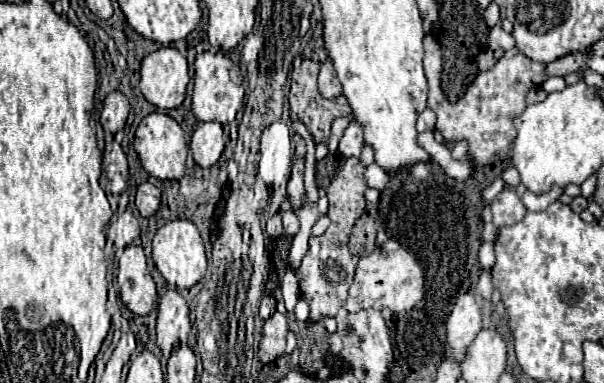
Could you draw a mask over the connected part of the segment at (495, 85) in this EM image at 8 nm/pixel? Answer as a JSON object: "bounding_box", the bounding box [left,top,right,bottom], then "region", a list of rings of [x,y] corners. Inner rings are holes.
{"bounding_box":[423,34,548,165],"region":[[[431,34],[425,36],[427,37],[423,41],[423,66],[430,92],[428,93],[427,106],[438,115],[436,129],[444,135],[444,139],[448,143],[458,143],[464,139],[468,143],[468,159],[474,165],[490,165],[498,159],[504,159],[510,153],[510,143],[516,137],[516,129],[512,125],[512,119],[524,111],[526,93],[532,87],[542,85],[548,79],[546,65],[528,59],[522,51],[512,47],[504,53],[502,59],[496,61],[496,65],[492,69],[480,73],[476,83],[472,83],[468,87],[468,93],[464,93],[464,97],[456,105],[452,105],[441,88],[442,49]]]}

